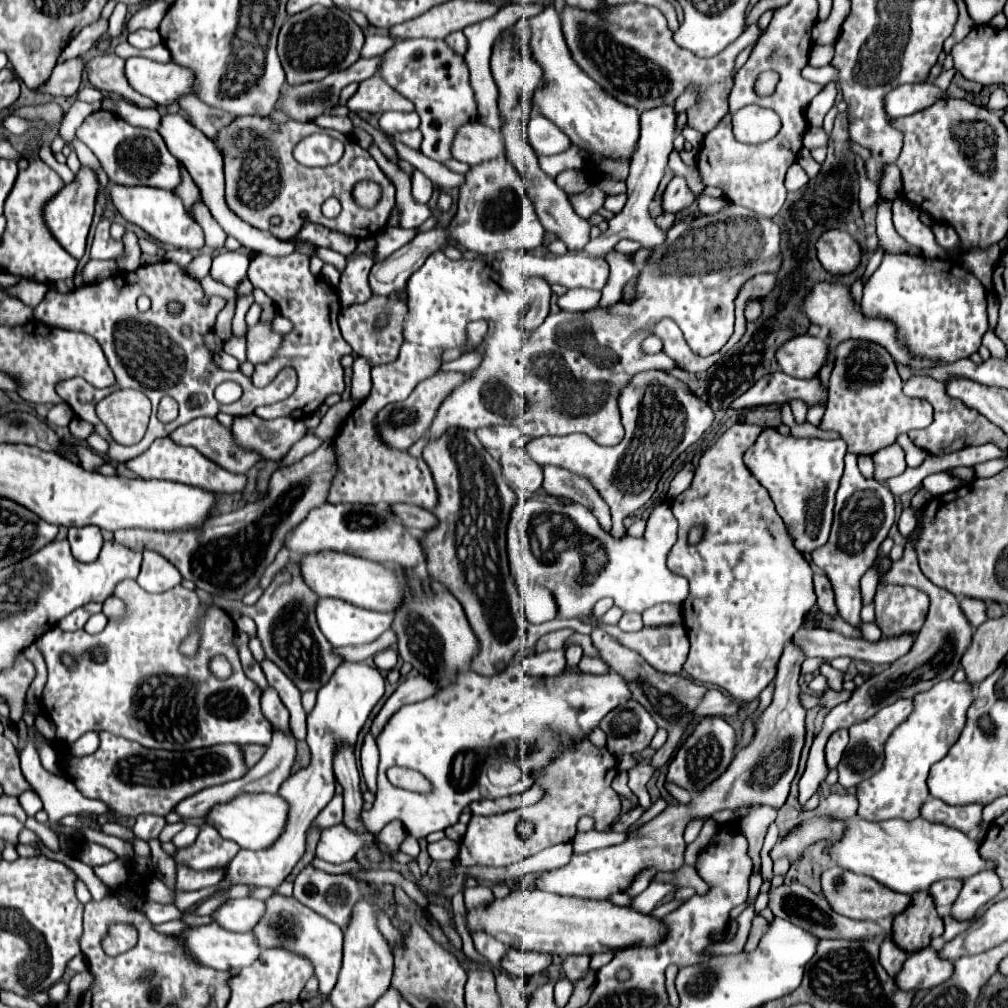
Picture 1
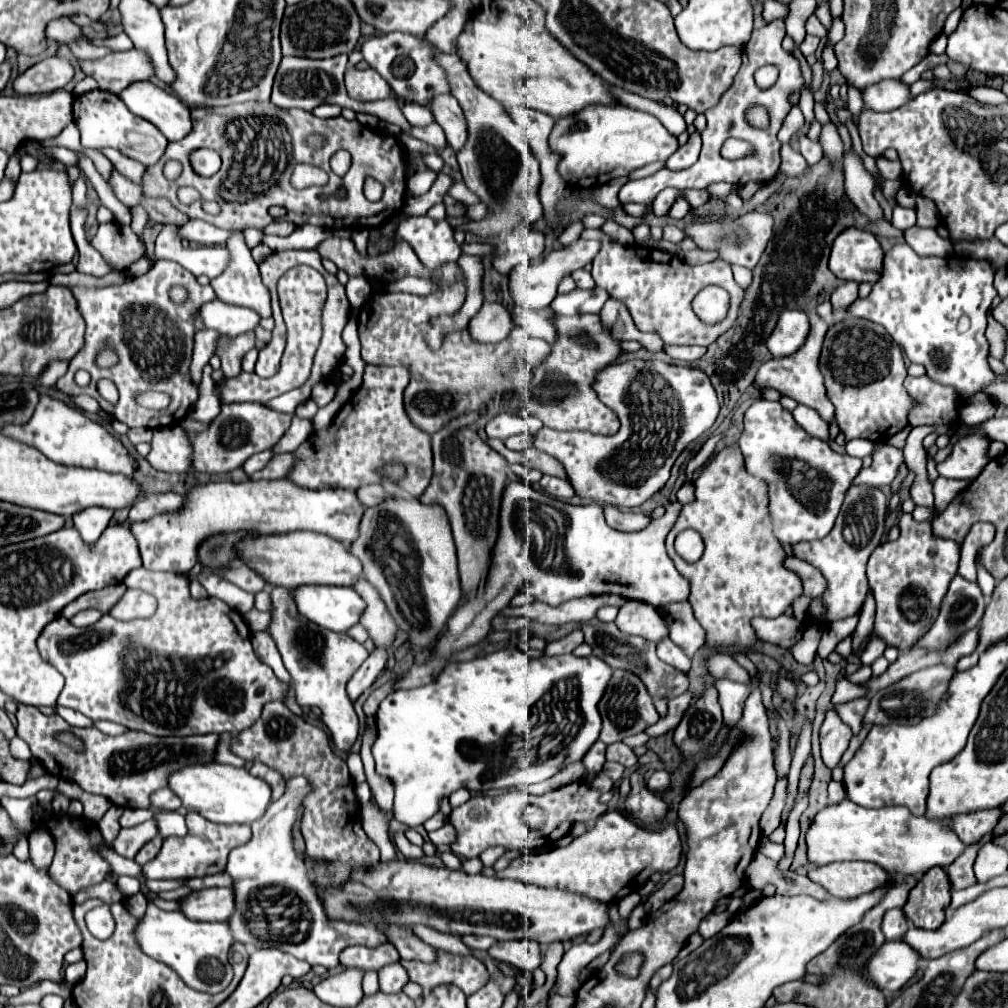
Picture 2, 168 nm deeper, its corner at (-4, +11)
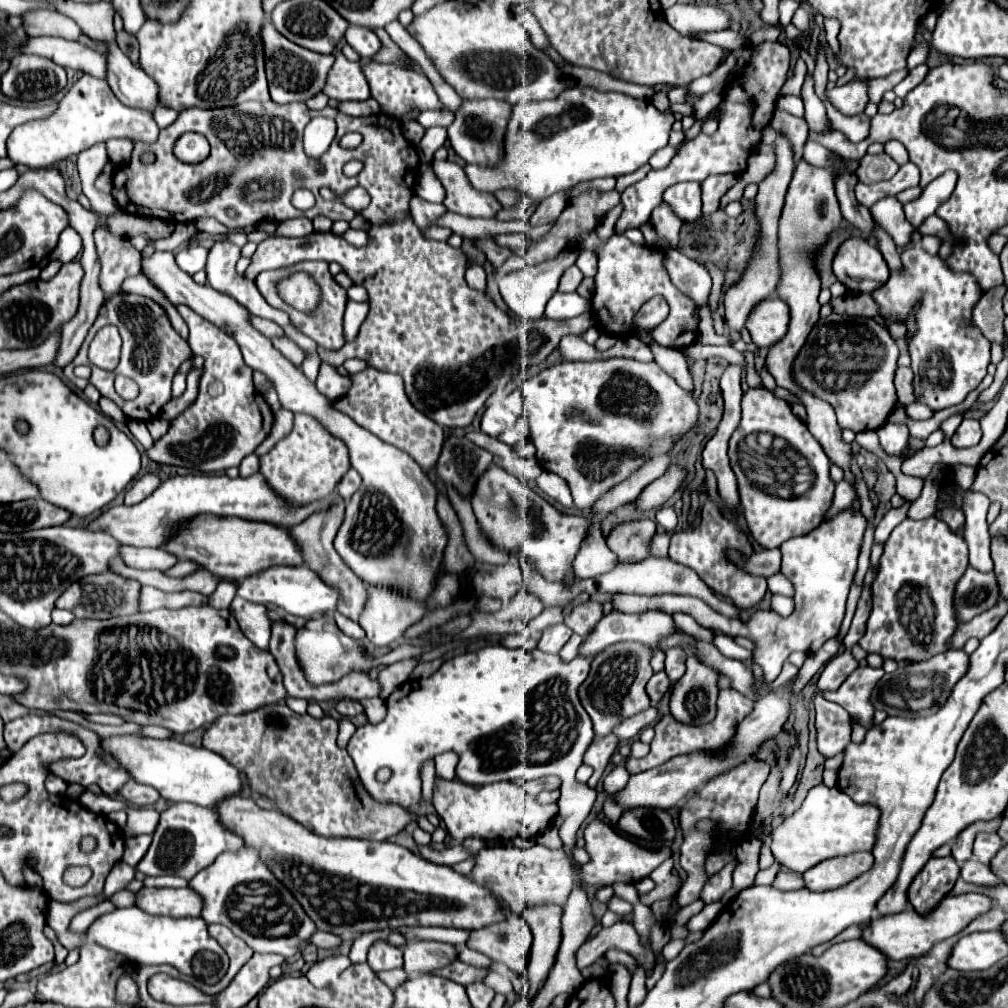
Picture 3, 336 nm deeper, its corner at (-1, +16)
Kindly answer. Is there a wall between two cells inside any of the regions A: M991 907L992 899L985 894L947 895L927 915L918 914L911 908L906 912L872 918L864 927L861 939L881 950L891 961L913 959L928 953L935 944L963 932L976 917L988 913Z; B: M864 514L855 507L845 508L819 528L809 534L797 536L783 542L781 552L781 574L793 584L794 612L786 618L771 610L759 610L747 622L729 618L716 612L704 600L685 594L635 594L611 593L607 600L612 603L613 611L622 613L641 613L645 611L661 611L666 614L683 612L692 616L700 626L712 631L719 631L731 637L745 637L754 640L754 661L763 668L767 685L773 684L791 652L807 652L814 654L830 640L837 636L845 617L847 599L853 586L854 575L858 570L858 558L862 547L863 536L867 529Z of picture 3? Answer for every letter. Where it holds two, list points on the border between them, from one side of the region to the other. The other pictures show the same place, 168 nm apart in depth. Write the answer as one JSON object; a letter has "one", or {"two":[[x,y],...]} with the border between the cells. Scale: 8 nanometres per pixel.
{"A":"one","B":"one"}

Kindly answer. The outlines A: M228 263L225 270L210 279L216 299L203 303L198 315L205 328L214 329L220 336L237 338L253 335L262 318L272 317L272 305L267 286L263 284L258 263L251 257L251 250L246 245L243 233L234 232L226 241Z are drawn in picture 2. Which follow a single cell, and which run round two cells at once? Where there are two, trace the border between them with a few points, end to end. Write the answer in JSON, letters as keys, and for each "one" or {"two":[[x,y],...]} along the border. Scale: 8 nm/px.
{"A":{"two":[[216,298],[232,304],[247,306],[254,310],[261,318]]}}

